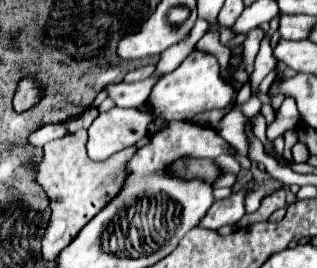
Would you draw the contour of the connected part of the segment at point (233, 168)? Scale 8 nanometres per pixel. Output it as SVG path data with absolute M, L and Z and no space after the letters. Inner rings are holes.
M221 155L216 158L215 163L222 173L238 174L240 172L240 164L232 156Z

